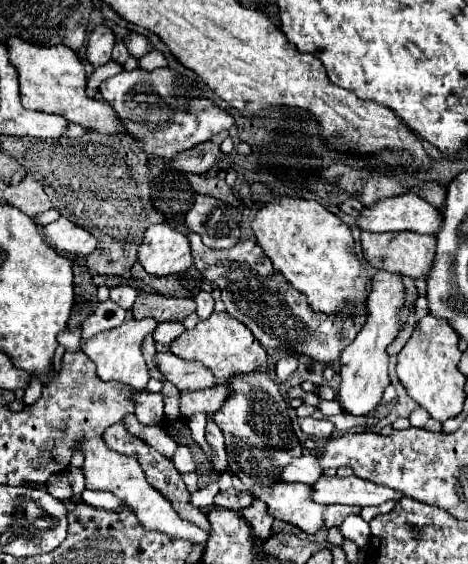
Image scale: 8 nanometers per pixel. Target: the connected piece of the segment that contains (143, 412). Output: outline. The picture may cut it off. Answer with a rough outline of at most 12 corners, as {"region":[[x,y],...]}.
{"region":[[133,391],[135,415],[143,425],[157,425],[163,395]]}

